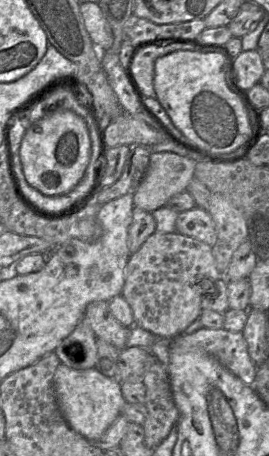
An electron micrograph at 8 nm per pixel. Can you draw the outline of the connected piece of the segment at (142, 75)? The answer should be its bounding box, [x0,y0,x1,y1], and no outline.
[130,47,180,98]

